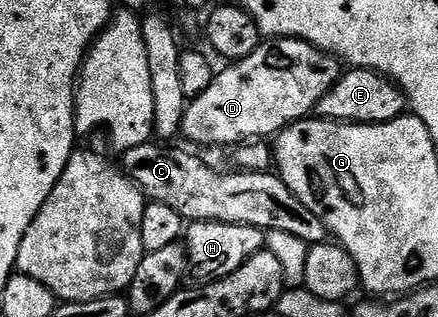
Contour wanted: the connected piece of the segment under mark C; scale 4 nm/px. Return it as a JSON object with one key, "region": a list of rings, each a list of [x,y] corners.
{"region":[[[148,141],[122,152],[122,170],[150,202],[169,205],[169,209],[177,209],[182,219],[193,223],[213,221],[249,225],[264,233],[280,231],[292,234],[308,245],[328,242],[329,232],[321,217],[312,213],[278,174],[236,170],[235,175],[218,175],[201,156],[171,146],[175,145]]]}

